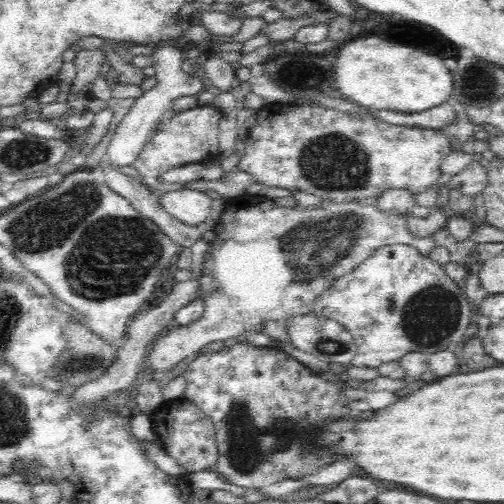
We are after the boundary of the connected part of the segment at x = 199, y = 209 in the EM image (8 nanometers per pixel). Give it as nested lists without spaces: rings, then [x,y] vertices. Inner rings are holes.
[[[194,188],[167,191],[158,195],[161,207],[187,225],[204,222],[212,213],[212,199]]]

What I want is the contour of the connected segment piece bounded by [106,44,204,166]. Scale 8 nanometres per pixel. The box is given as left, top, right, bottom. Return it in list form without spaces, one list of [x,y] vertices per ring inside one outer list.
[[[164,44],[157,46],[151,54],[151,65],[155,68],[157,83],[156,85],[145,91],[143,97],[135,100],[128,112],[119,121],[113,136],[109,142],[106,158],[109,164],[120,166],[131,166],[136,156],[142,152],[144,146],[157,132],[160,120],[171,113],[171,105],[176,98],[182,96],[194,96],[200,94],[204,89],[202,83],[196,77],[187,77],[182,72],[182,62],[186,55],[180,53],[179,46]]]

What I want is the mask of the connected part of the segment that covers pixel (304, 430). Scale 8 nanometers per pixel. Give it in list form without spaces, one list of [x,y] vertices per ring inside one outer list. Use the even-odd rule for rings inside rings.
[[[244,340],[227,344],[220,352],[197,356],[181,375],[186,387],[183,398],[208,416],[214,425],[218,458],[213,470],[230,484],[246,490],[271,491],[275,482],[298,478],[306,472],[318,472],[334,462],[334,458],[327,454],[305,450],[303,440],[308,432],[323,422],[348,418],[348,400],[342,393],[346,385],[327,383],[316,372],[278,348],[254,347]]]

